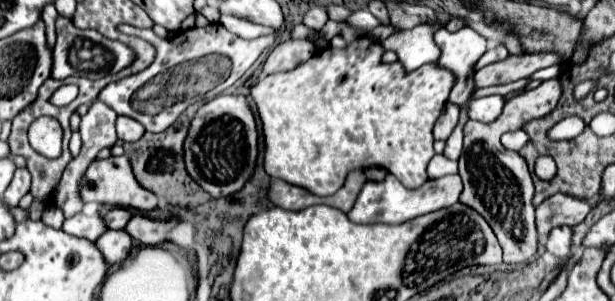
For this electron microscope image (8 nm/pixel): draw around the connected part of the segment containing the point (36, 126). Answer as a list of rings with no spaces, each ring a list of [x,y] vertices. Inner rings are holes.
[[[49,116],[33,121],[28,130],[28,140],[35,151],[45,157],[59,157],[62,150],[63,130],[56,119]]]

